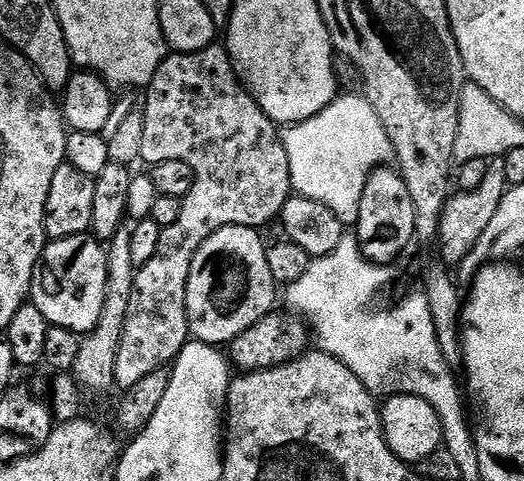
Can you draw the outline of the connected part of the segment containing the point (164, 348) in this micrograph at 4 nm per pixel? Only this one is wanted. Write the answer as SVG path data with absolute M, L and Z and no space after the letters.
M213 43L195 53L171 52L160 63L144 93L146 109L142 113L144 147L141 160L153 167L164 163L164 159L181 159L192 167L192 171L196 171L196 183L192 183L192 191L182 198L180 219L176 219L172 227L162 230L156 255L152 255L148 263L137 266L132 299L128 303L128 319L124 323L124 335L116 355L114 384L122 391L136 387L136 383L152 375L152 371L165 369L177 361L182 348L191 340L186 292L192 259L202 244L216 235L216 231L229 225L261 230L262 225L269 221L277 222L282 216L284 203L292 195L288 151L282 142L279 126L264 115L249 88L239 82L225 44Z

